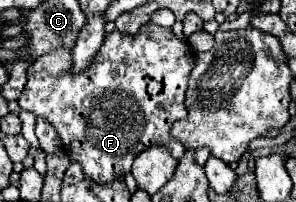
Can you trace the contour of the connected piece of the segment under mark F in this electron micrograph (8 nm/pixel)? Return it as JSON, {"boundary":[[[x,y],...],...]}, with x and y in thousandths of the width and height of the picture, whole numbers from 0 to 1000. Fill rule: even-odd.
{"boundary":[[[493,109],[453,178],[385,149],[358,168],[324,297],[311,297],[304,337],[277,366],[223,356],[243,297],[236,257],[169,257],[162,277],[135,277],[135,297],[95,337],[95,406],[61,485],[61,515],[74,545],[155,584],[196,653],[230,782],[264,802],[284,842],[284,871],[318,911],[358,921],[419,881],[439,851],[446,792],[507,723],[561,723],[595,792],[615,782],[622,723],[581,693],[568,653],[581,604],[635,564],[622,525],[622,436],[635,356],[655,317],[655,248],[642,238],[649,228],[622,198],[601,198],[574,139],[534,129],[520,109]]]}

